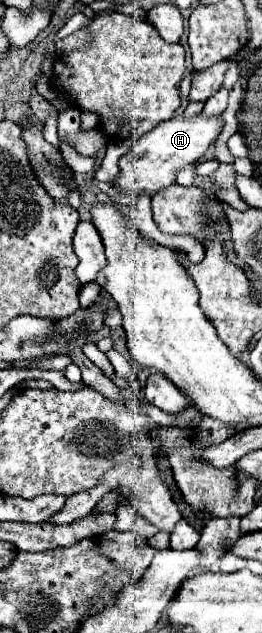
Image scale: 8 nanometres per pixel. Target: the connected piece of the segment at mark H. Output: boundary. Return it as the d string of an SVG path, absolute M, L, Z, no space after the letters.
M177 115L173 119L167 119L159 123L155 129L151 129L147 135L141 135L137 145L119 159L119 179L115 181L121 189L121 193L129 193L131 197L137 197L141 191L147 195L153 195L155 191L161 191L163 187L169 187L175 183L177 173L189 165L199 161L209 145L217 139L217 135L223 129L223 115L195 115L185 117Z

